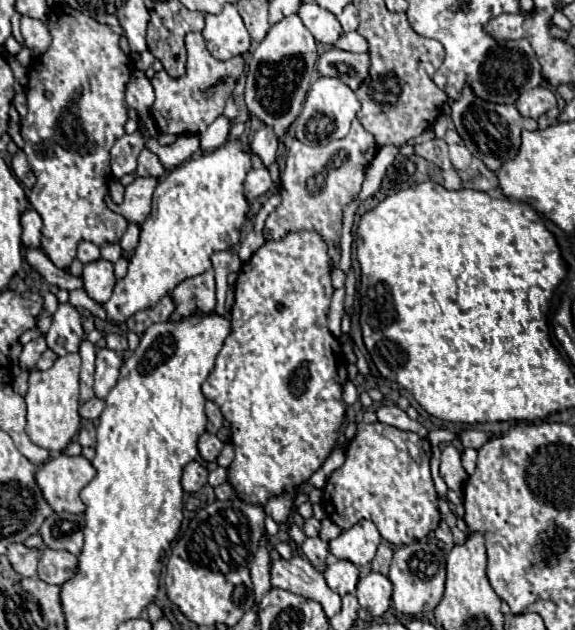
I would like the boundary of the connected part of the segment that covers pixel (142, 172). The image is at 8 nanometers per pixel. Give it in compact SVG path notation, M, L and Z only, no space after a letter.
M144 148L138 156L138 168L136 168L136 174L138 176L164 176L166 170L162 166L162 162L158 160L158 156L154 152L150 152L148 148Z

